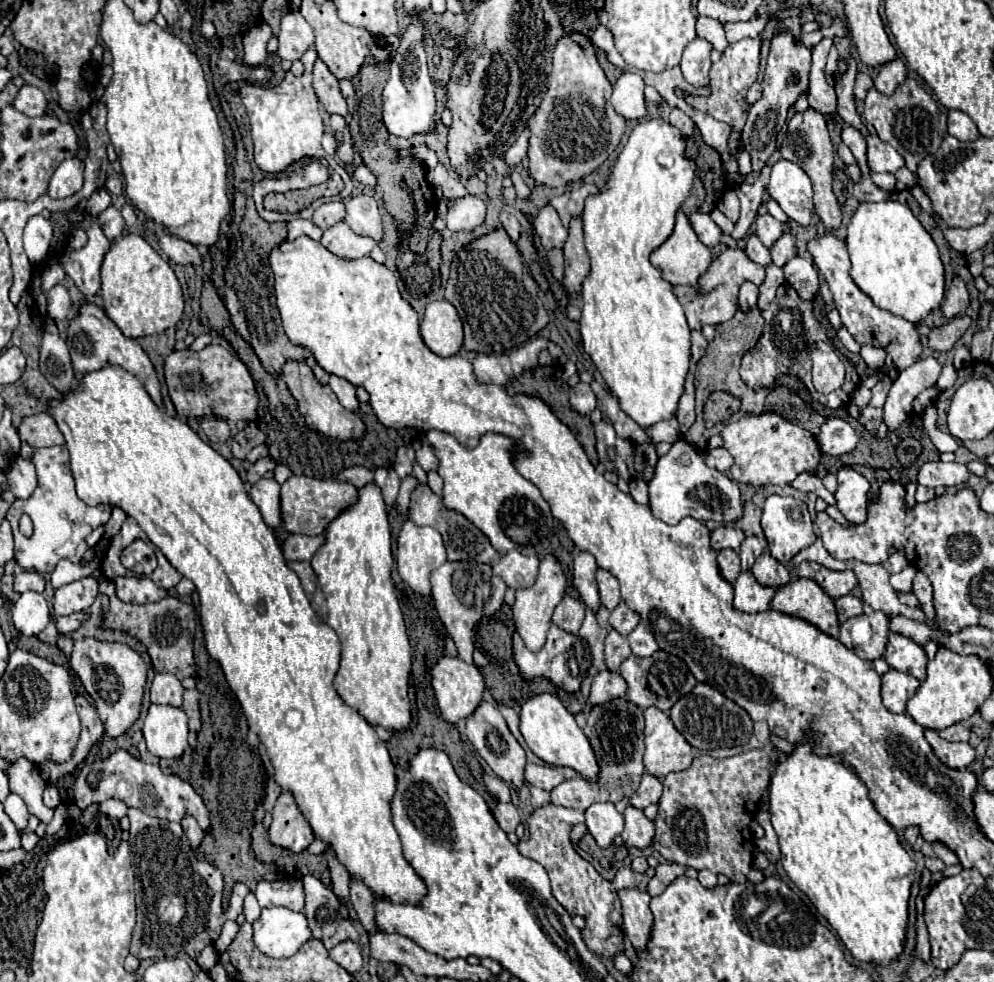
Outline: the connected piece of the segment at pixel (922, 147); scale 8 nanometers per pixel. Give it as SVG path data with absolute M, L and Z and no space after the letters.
M906 78L890 96L880 94L872 86L864 102L864 118L870 126L874 126L882 142L892 144L904 156L906 166L912 172L916 172L916 166L922 158L938 150L946 134L944 110L938 106L938 102L932 100L932 96L914 78Z

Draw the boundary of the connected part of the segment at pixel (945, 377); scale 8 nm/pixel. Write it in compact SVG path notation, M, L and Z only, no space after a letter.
M945 365L942 368L936 386L940 392L953 387L958 377L958 370L953 365Z

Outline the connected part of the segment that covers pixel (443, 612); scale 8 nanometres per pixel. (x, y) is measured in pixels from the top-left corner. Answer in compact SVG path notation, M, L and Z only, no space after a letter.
M444 562L430 576L432 598L438 610L438 616L456 644L458 658L462 658L468 664L474 664L472 634L474 634L474 626L484 616L484 602L488 602L492 596L492 576L494 576L492 568L488 564L478 564L478 562Z

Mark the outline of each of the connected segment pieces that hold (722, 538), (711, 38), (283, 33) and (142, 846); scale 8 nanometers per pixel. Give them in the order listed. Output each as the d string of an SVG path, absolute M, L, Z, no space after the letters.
M722 526L722 528L716 528L712 534L710 534L710 546L712 550L720 552L724 548L732 548L732 550L738 550L740 544L744 540L744 534L732 526Z
M698 16L696 22L696 32L700 38L708 40L712 44L712 48L716 48L718 52L722 52L728 46L728 40L724 36L724 26L720 22L716 22L714 18L706 18L706 16Z
M288 12L282 18L278 34L278 54L282 60L300 60L302 54L314 44L314 32L300 12Z
M128 808L128 818L128 842L132 850L132 868L136 874L138 906L138 922L132 932L130 954L140 960L176 958L180 952L196 958L204 946L214 944L228 918L236 920L242 912L244 896L250 890L242 882L236 884L232 890L230 908L222 910L222 874L210 862L196 858L180 822L152 818L138 808Z

